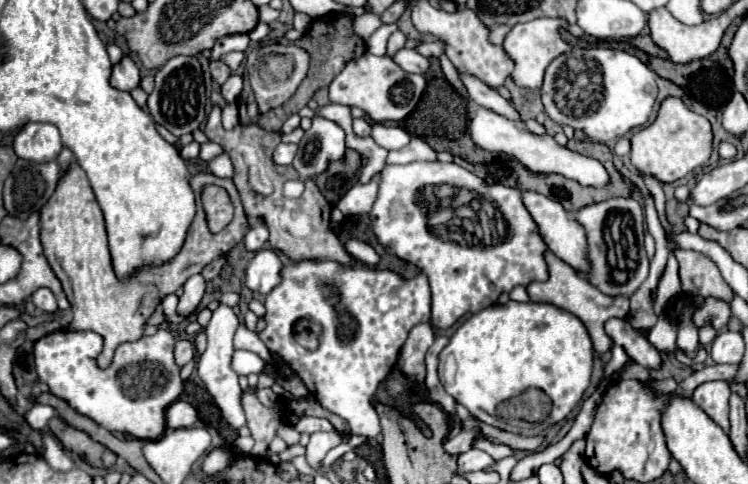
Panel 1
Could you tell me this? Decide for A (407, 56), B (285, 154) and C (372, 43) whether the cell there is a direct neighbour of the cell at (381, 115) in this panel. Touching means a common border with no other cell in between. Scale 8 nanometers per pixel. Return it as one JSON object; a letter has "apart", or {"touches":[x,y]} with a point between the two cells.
{"A":{"touches":[405,70]},"B":"apart","C":{"touches":[375,54]}}

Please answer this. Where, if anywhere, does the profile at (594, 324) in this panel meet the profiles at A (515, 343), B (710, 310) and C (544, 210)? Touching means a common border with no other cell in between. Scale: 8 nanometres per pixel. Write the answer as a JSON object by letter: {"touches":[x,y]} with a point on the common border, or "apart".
{"A":{"touches":[575,316]},"B":"apart","C":{"touches":[563,260]}}

